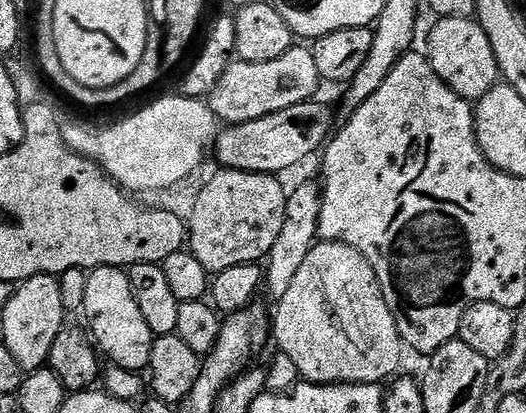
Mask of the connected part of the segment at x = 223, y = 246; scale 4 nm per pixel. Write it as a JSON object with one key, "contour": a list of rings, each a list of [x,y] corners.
{"contour":[[[227,169],[217,172],[197,193],[192,203],[192,216],[186,219],[186,239],[191,253],[202,261],[202,269],[210,273],[267,260],[282,230],[282,221],[286,221],[288,200],[288,191],[276,175]]]}

